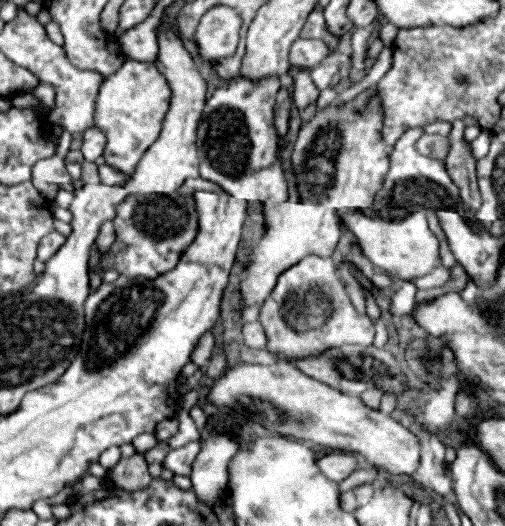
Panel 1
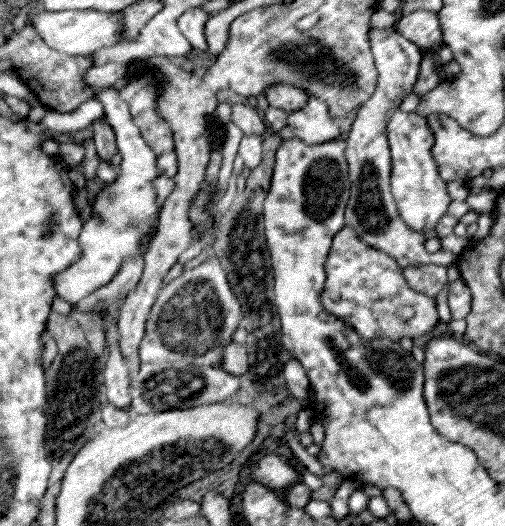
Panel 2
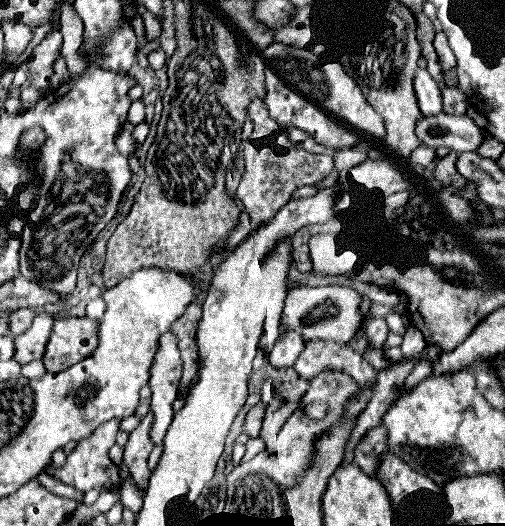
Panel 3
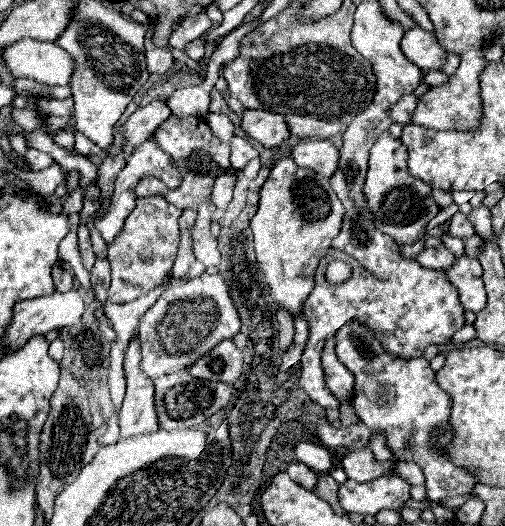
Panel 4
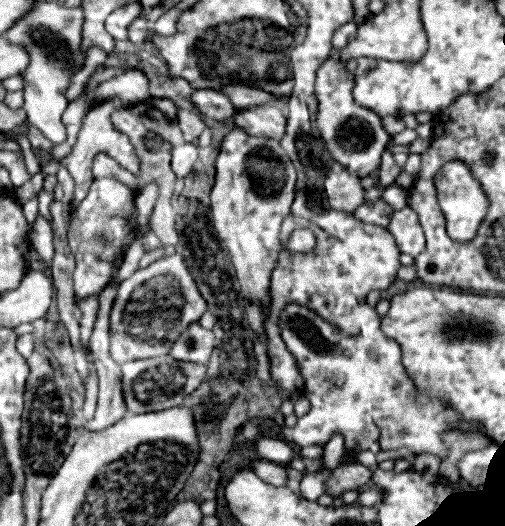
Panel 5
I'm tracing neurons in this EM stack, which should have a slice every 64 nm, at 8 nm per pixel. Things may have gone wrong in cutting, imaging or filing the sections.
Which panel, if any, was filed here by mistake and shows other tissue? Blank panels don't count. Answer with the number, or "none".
3

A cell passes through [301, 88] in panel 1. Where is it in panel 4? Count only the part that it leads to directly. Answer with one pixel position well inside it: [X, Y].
[223, 189]

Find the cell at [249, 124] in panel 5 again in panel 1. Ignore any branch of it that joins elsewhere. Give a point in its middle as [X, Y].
[278, 25]

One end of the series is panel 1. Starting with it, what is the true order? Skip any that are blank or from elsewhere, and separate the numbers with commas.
1, 2, 5, 4

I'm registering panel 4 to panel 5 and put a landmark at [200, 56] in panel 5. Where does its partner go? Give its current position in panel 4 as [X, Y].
[258, 80]

